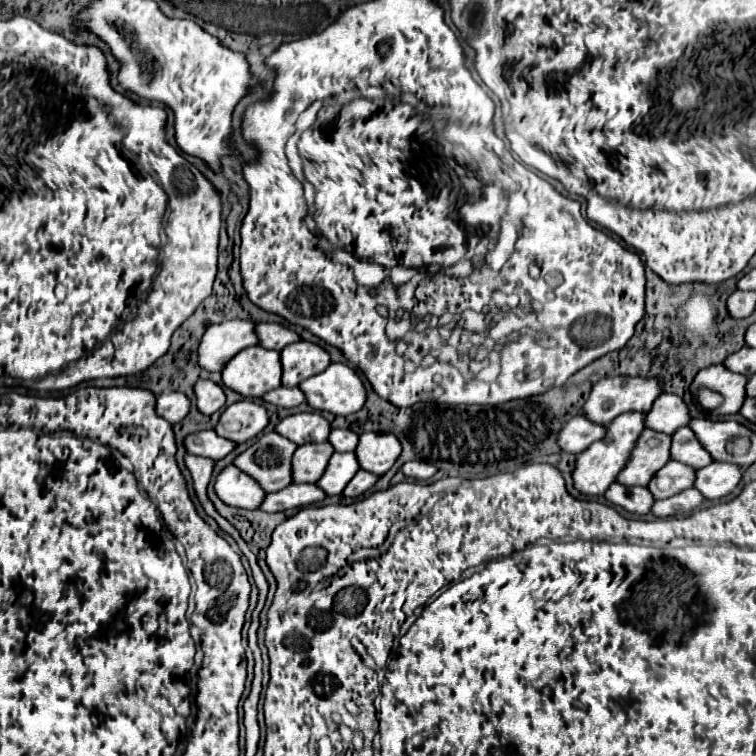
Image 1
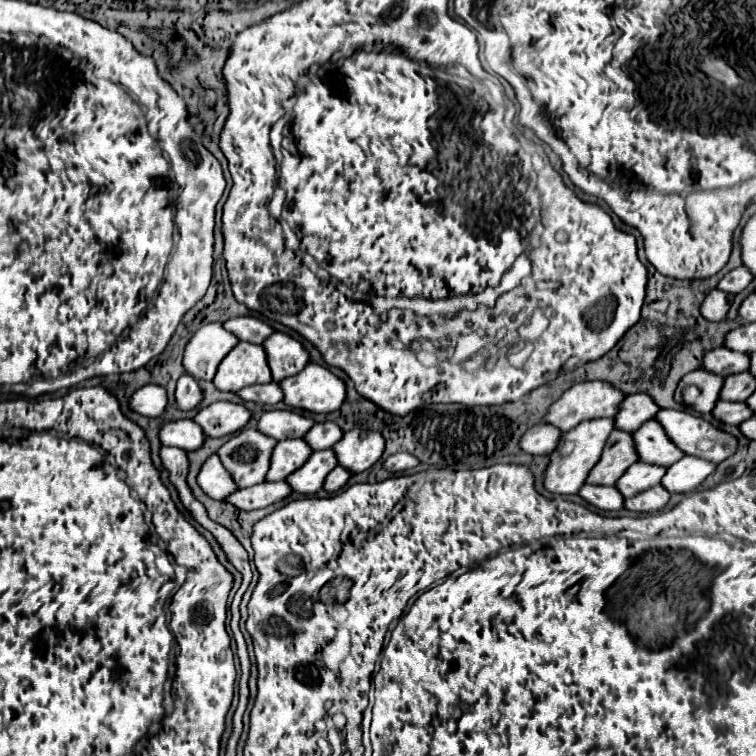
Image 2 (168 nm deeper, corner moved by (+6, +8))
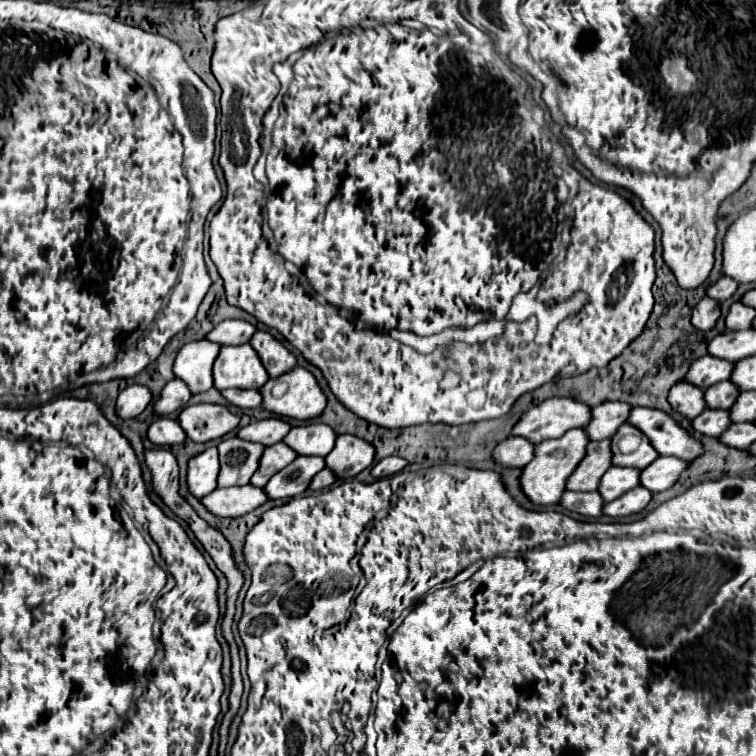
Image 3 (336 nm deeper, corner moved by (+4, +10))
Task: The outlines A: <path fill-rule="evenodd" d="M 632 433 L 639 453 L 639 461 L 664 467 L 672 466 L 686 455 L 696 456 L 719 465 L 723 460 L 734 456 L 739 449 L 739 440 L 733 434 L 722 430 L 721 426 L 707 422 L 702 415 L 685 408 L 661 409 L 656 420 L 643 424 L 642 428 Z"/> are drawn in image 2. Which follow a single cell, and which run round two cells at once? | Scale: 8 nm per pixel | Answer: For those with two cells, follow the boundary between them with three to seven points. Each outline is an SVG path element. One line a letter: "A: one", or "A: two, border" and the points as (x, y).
A: two, border (657, 419), (666, 433), (686, 454)

